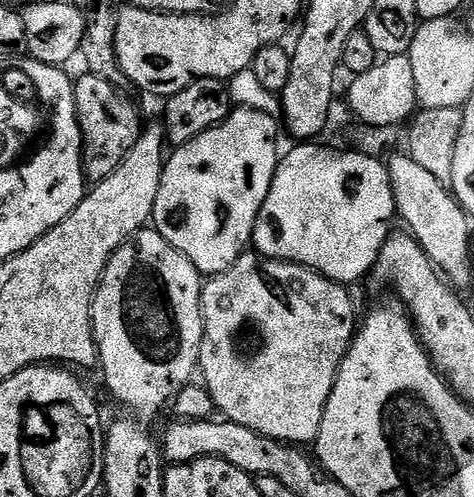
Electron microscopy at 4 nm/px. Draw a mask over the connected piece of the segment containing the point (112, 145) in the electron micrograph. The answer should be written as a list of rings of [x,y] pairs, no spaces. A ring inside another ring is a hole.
[[[82,74],[74,80],[74,102],[82,131],[82,166],[91,185],[107,180],[118,169],[140,131],[137,112],[118,91],[119,85],[99,76]]]

